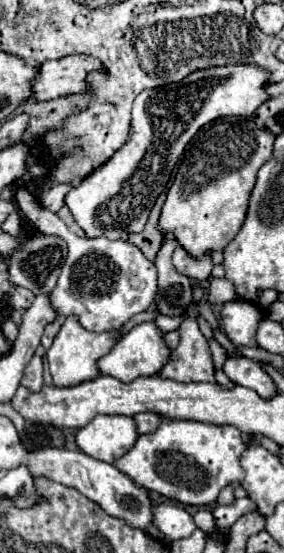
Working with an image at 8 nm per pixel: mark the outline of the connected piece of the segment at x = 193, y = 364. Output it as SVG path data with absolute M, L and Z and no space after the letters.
M185 318L179 326L181 340L163 364L159 376L177 382L209 382L217 384L209 342L201 334L197 320Z

